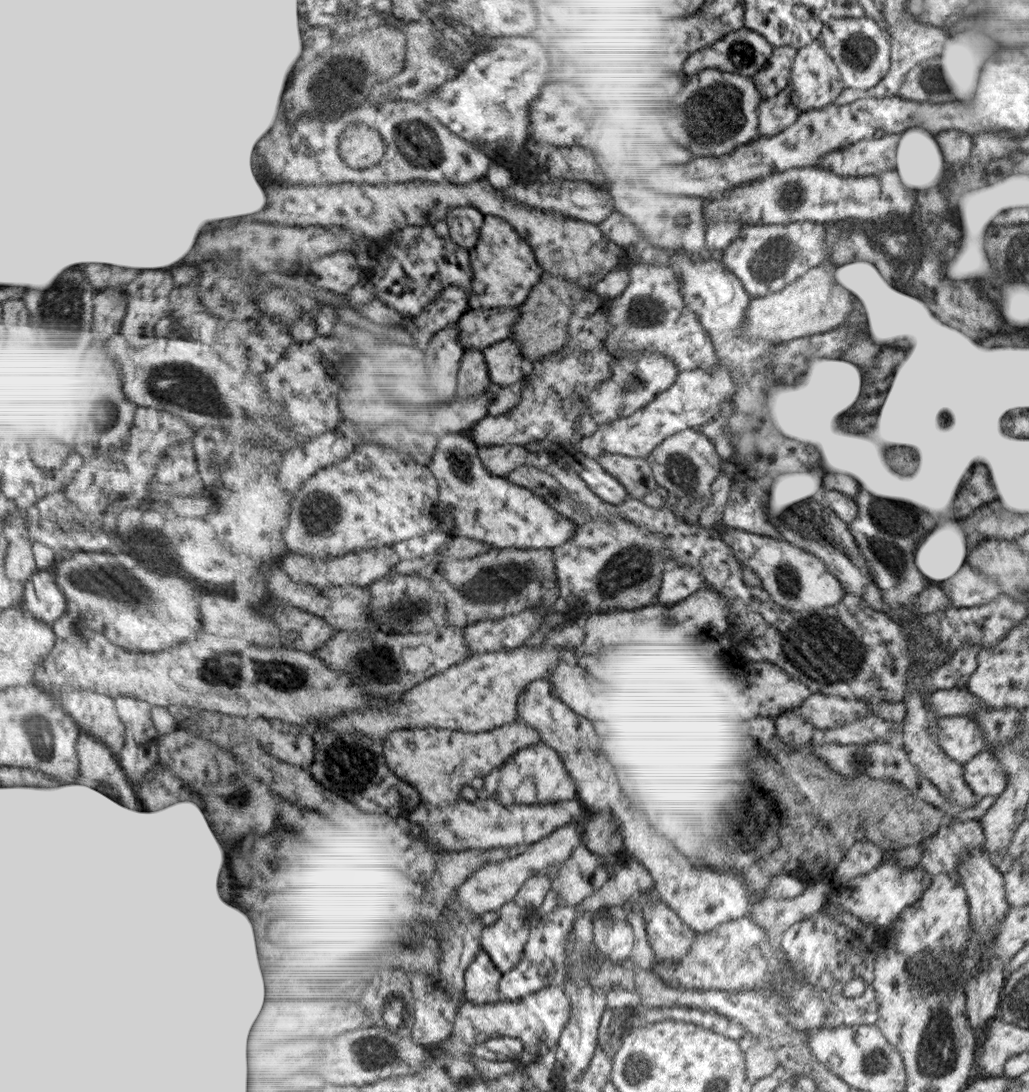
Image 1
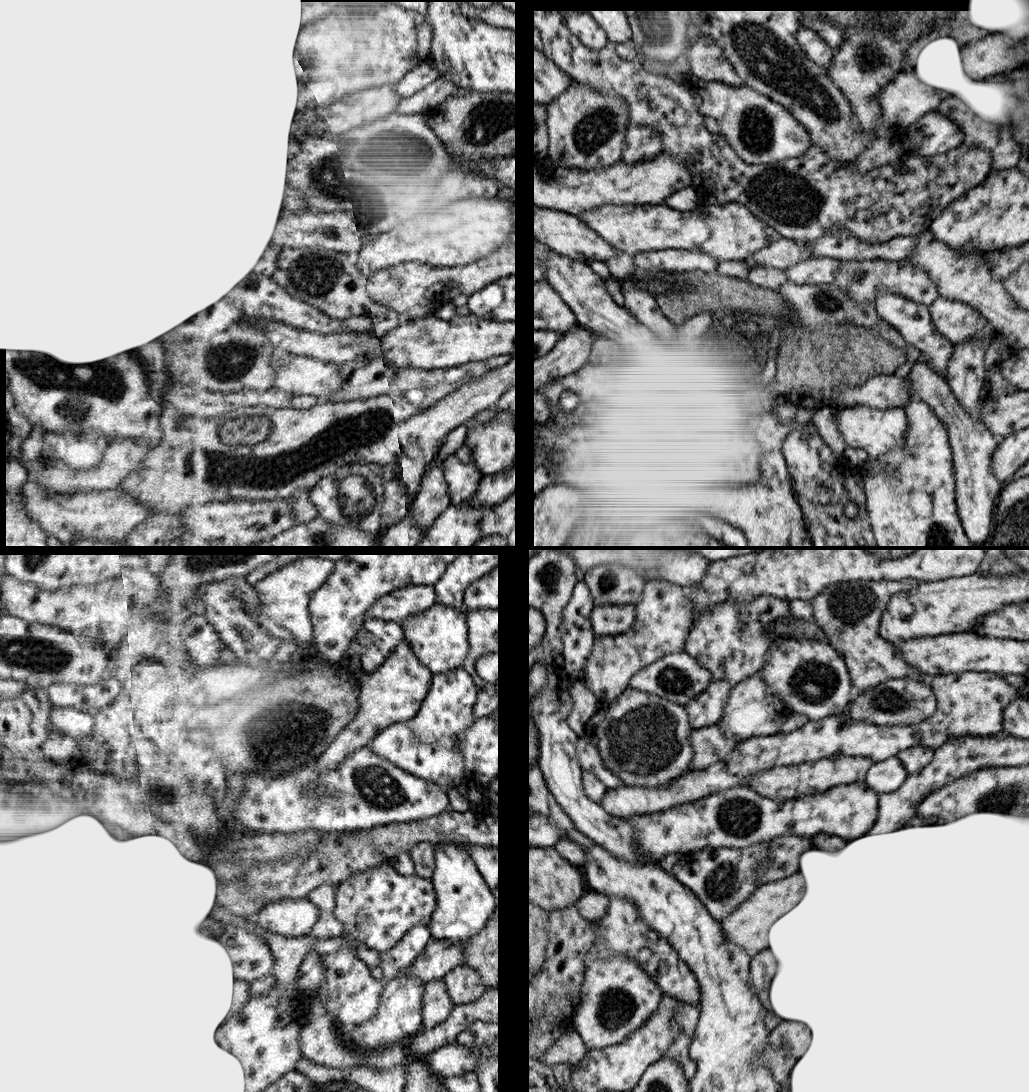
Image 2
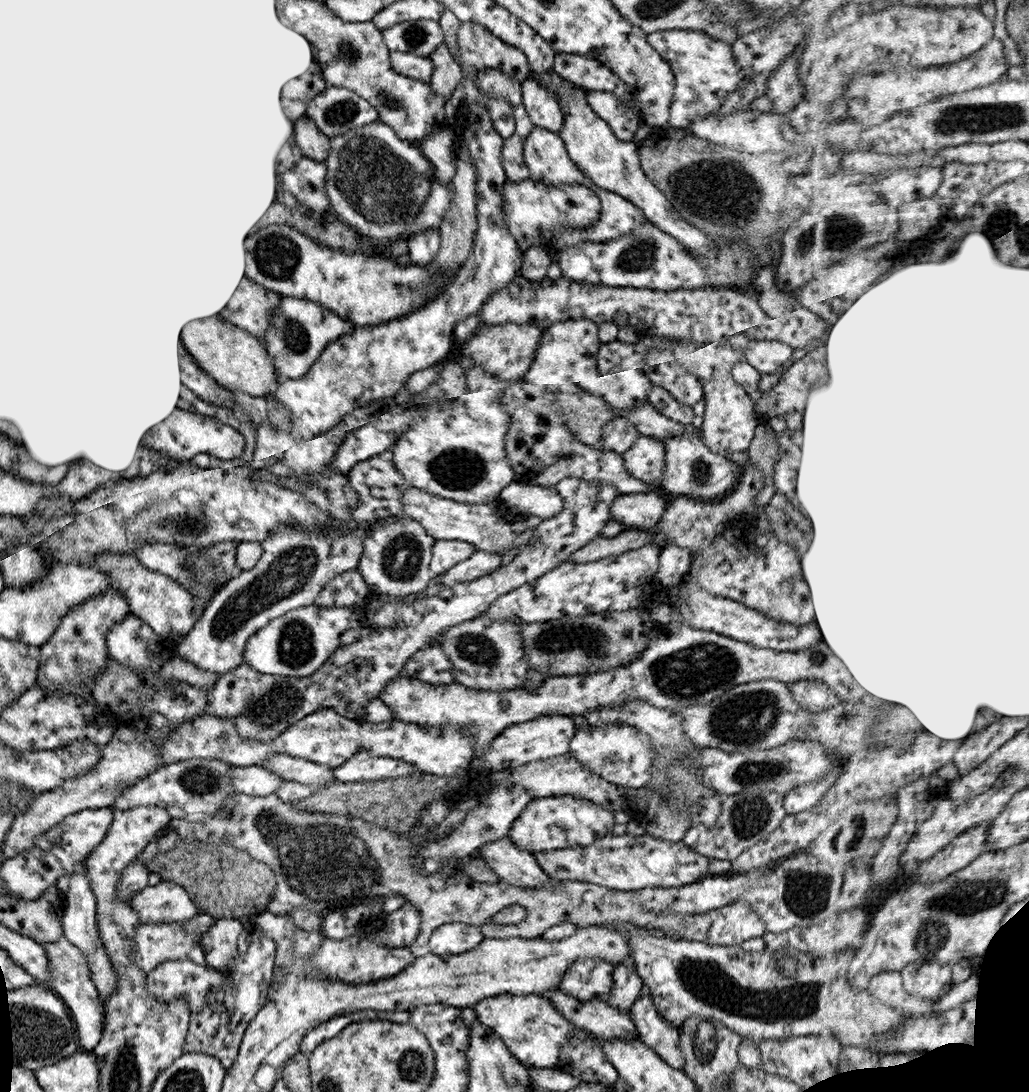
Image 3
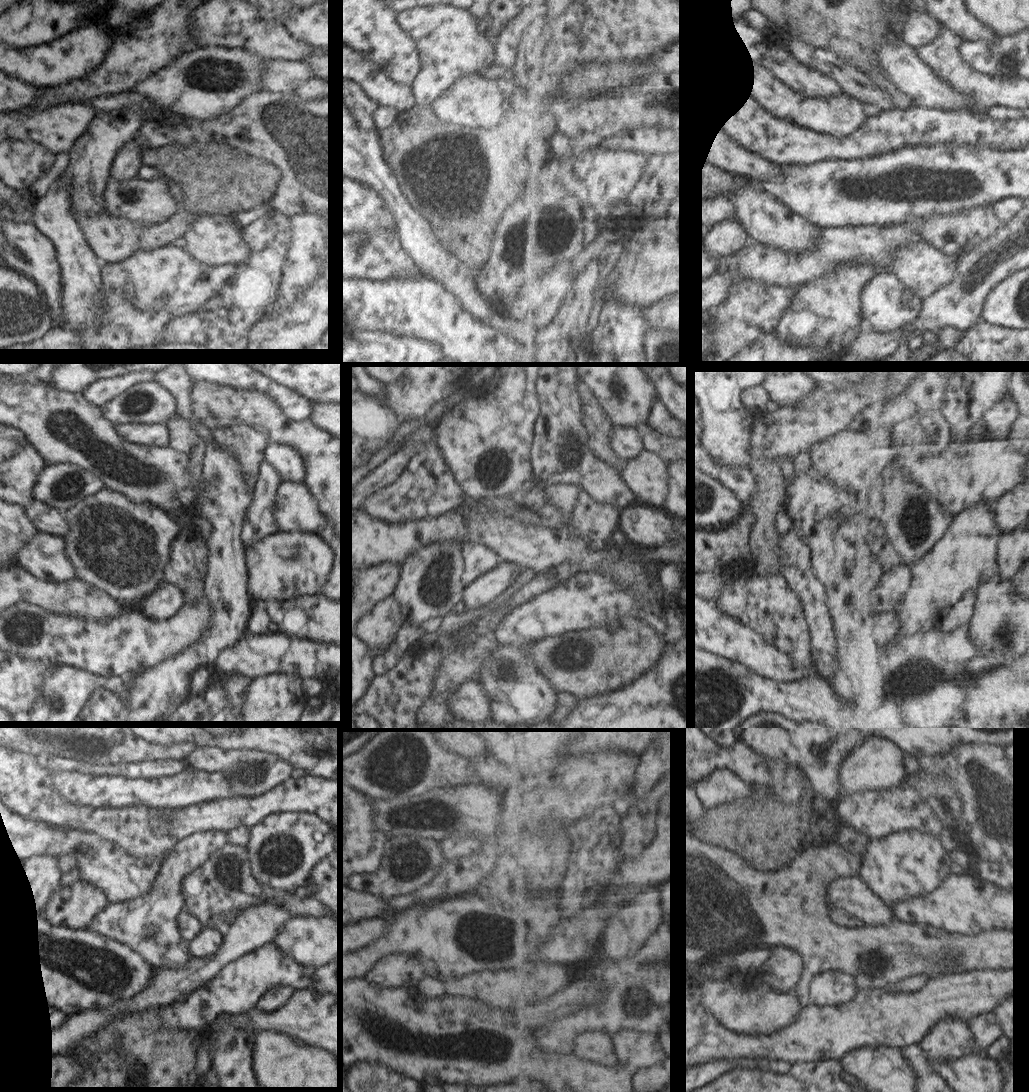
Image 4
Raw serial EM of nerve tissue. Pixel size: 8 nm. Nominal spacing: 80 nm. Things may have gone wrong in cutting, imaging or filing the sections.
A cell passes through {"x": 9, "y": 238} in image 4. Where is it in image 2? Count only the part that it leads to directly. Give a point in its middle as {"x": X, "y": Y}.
{"x": 976, "y": 486}

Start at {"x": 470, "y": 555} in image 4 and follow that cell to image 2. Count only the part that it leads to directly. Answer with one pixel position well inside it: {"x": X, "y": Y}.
{"x": 611, "y": 17}

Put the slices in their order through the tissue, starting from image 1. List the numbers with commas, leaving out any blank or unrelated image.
1, 2, 3, 4

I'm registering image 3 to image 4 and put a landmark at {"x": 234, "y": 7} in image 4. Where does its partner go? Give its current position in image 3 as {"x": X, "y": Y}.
{"x": 218, "y": 715}

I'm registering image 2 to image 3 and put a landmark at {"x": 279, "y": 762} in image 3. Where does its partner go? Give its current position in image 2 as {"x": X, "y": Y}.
{"x": 779, "y": 253}

